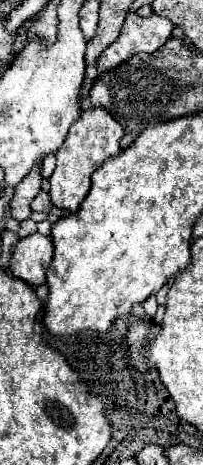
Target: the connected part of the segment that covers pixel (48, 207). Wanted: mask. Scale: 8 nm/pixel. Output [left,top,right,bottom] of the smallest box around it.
[32,191,68,217]

